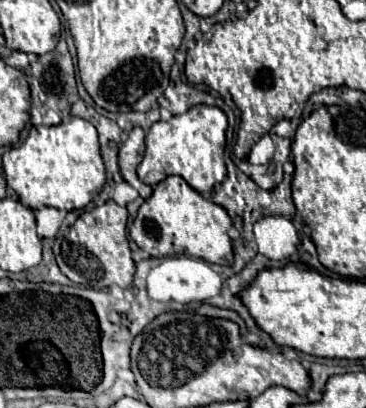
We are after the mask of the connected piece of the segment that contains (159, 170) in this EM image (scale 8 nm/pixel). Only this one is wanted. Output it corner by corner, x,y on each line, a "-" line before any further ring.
195,105
189,111
171,117
169,121
153,123
145,137
145,157
137,167
139,179
153,187
169,175
179,175
195,191
209,195
215,184
221,183
227,174
224,160
227,127
225,113
211,105

